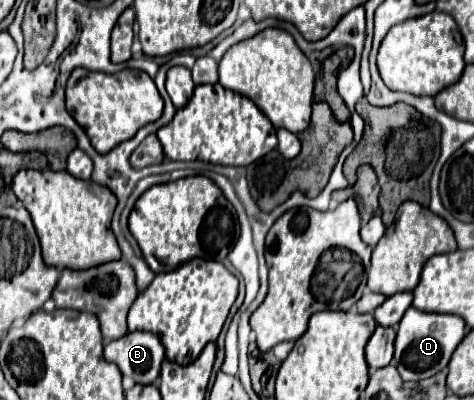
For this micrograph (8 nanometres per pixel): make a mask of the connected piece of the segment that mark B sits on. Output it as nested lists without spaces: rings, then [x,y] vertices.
[[[128,332],[104,346],[104,358],[114,362],[122,376],[134,378],[136,384],[154,384],[160,376],[164,346],[152,332]]]

